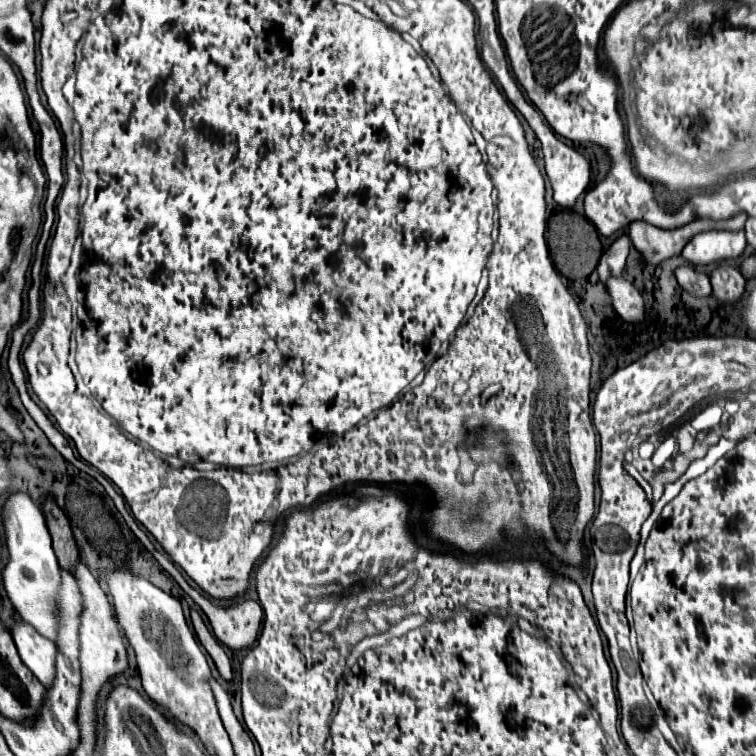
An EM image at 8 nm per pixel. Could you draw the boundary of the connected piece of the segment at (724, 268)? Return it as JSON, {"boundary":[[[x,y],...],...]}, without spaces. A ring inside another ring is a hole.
{"boundary":[[[722,264],[712,270],[710,274],[710,284],[712,284],[712,294],[722,300],[722,302],[736,302],[746,286],[744,276],[740,274],[738,268]]]}

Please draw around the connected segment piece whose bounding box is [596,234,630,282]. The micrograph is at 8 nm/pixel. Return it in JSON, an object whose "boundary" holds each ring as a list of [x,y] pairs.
{"boundary":[[[626,234],[618,236],[618,238],[610,244],[610,248],[602,254],[600,264],[598,264],[598,268],[596,268],[602,282],[606,280],[606,276],[620,276],[620,274],[622,274],[624,264],[626,264],[628,250],[630,250],[630,238],[628,238]]]}

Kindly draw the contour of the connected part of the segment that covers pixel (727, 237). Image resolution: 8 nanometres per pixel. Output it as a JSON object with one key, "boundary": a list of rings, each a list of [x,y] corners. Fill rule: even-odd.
{"boundary":[[[710,230],[692,236],[682,250],[682,258],[690,264],[712,264],[716,260],[738,258],[744,248],[744,230]]]}

